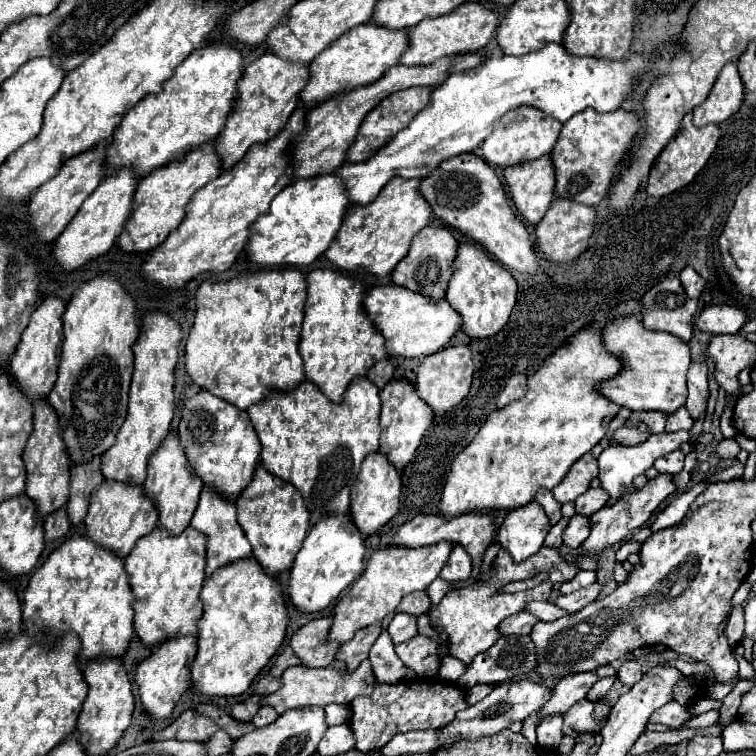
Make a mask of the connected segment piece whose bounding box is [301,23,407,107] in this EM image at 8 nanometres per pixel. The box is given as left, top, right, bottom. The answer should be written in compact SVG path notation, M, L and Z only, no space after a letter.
M363 23L353 29L349 29L345 35L341 35L329 49L319 53L309 63L309 83L301 91L301 101L309 107L315 107L329 97L351 91L359 85L367 85L377 81L389 67L399 63L401 53L407 51L407 31L405 29L387 29L375 23Z

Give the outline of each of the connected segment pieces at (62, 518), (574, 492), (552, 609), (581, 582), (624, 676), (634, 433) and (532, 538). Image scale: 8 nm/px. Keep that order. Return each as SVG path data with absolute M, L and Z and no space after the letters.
M61 507L61 509L53 511L51 515L47 515L43 527L45 527L45 539L61 539L61 537L65 537L69 533L69 529L71 529L67 509Z
M587 453L587 457L581 457L579 461L575 461L575 465L571 465L571 473L567 473L567 477L553 489L555 501L559 501L561 505L575 501L579 493L585 493L589 489L589 483L597 477L597 473L597 459Z
M529 601L523 611L535 613L535 617L539 617L541 621L555 621L565 615L565 611L555 607L551 601Z
M579 571L571 581L565 581L561 587L559 587L559 593L567 595L567 593L573 593L573 591L579 591L587 585L595 583L595 571Z
M635 659L625 661L625 663L621 665L621 669L617 671L617 677L621 679L621 683L623 683L625 687L633 687L633 685L641 679L641 675L643 675L641 665L639 665L639 661L635 661Z
M623 425L615 431L615 441L623 443L623 445L641 445L643 441L647 441L647 437L649 437L649 431L643 433L643 431L639 431L639 427Z
M533 501L505 515L497 531L497 543L519 563L541 549L549 527L545 511Z

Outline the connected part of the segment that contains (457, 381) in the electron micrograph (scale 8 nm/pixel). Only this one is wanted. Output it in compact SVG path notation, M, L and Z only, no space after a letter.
M467 345L459 347L445 347L433 355L427 355L421 365L417 367L417 393L419 397L435 411L435 413L445 413L457 403L463 401L463 397L469 393L471 387L471 377L473 377L473 359L471 351Z

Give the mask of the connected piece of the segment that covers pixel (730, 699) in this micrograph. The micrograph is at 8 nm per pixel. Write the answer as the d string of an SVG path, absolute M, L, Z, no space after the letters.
M741 679L741 683L735 685L733 691L723 699L723 705L721 705L721 709L719 709L719 721L717 721L719 727L729 725L729 723L737 717L737 707L739 707L739 703L741 703L741 695L743 695L751 685L753 685L753 681Z

